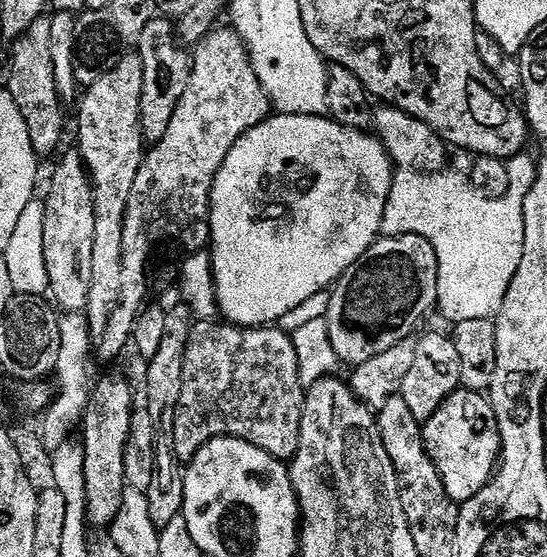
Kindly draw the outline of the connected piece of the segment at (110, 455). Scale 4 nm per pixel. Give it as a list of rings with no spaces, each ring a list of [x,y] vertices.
[[[108,375],[91,388],[89,405],[82,422],[82,442],[85,447],[88,522],[93,528],[107,528],[115,522],[120,504],[124,502],[126,443],[130,437],[133,410],[132,387],[122,376]]]

